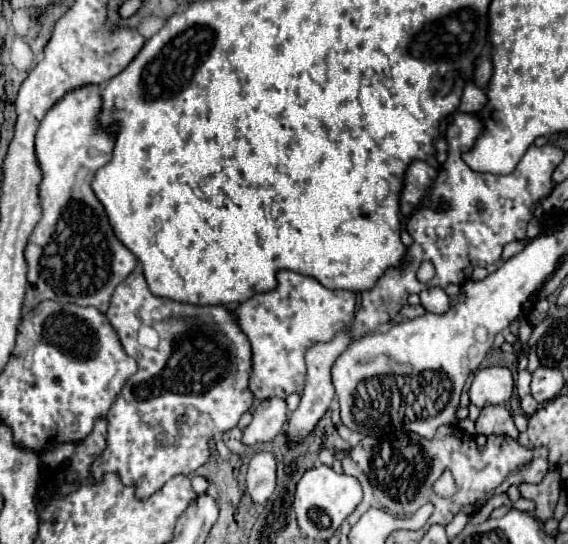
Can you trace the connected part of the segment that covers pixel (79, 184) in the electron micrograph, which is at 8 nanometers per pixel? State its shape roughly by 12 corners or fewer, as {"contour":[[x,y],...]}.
{"contour":[[99,86],[39,126],[43,216],[25,308],[105,312],[137,264],[91,190],[111,160]]}

